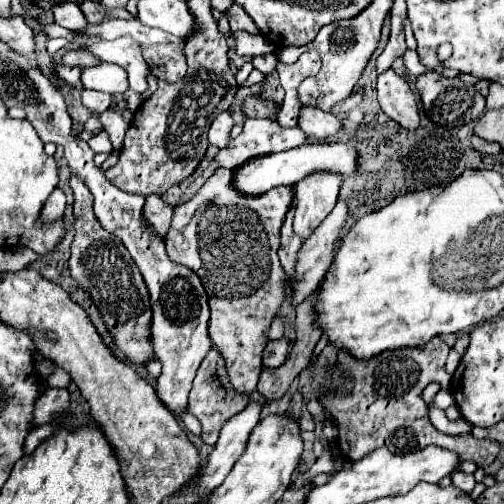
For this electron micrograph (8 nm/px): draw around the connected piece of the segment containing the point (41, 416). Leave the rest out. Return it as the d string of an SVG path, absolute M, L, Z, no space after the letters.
M47 389L35 401L31 427L39 427L43 423L49 423L55 415L65 413L67 405L69 405L69 393L67 393L67 389Z

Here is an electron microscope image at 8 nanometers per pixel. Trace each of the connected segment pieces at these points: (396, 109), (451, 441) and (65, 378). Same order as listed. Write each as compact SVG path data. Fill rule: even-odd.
M387 69L377 79L377 93L379 93L381 109L391 119L395 119L405 129L417 129L419 111L417 111L415 95L403 77L399 77L393 69Z
M433 337L425 347L403 347L379 353L377 357L371 357L369 361L355 359L347 349L339 351L337 361L349 371L349 375L355 379L355 387L347 397L337 399L323 399L325 409L329 409L331 417L337 423L339 437L337 447L345 457L351 461L359 461L361 457L369 455L373 449L387 447L393 449L393 453L411 453L417 449L423 449L425 445L439 445L445 449L451 449L461 455L463 461L473 461L479 467L487 467L495 455L499 453L497 441L487 439L475 439L473 435L443 435L439 433L427 415L425 401L421 397L423 389L439 381L449 383L451 377L439 377L443 375L443 361L447 359L449 347L441 337ZM431 355L439 357L439 361L431 359Z
M53 367L53 373L47 377L49 387L67 387L69 381L71 381L71 377L65 371L61 371L59 367Z

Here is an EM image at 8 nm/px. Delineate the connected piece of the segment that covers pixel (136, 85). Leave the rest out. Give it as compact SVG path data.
M125 37L125 39L95 43L95 45L89 47L89 51L93 55L97 55L101 61L121 65L127 71L129 87L135 93L143 93L147 89L147 77L149 77L151 69L143 59L137 41Z

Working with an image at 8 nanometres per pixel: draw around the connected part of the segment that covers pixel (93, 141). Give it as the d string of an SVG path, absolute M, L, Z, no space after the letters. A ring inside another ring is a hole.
M105 131L97 133L95 137L89 139L89 147L95 151L95 153L111 153L113 151L113 145L109 141L109 135Z

